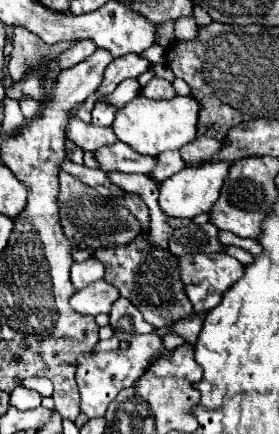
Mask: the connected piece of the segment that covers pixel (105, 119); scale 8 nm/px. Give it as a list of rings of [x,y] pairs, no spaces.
[[[96,104],[94,110],[92,110],[90,124],[94,124],[94,126],[112,126],[114,114],[116,114],[116,108],[112,108],[108,104]]]

